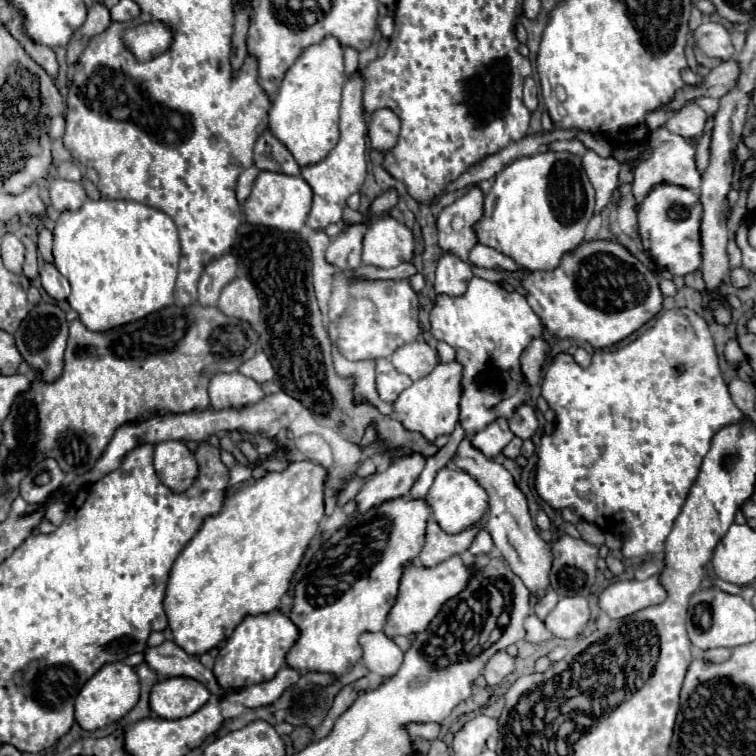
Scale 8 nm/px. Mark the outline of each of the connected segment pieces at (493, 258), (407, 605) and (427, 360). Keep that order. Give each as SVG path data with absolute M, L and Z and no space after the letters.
M476 244L476 246L470 250L468 258L470 258L470 262L472 262L474 266L480 266L480 268L518 270L518 264L516 264L512 258L508 258L508 256L500 254L498 250L492 250L490 246L484 246L484 244Z
M452 556L432 568L426 568L422 564L412 562L408 568L404 568L402 578L400 578L400 590L396 596L394 606L388 612L388 620L384 626L384 634L388 634L390 638L398 636L398 634L420 634L428 628L428 624L432 622L432 618L440 612L440 608L444 606L444 602L448 602L450 598L458 596L470 582L470 578L478 572L478 568L470 570L464 560L460 556Z
M410 342L400 346L390 360L398 372L410 376L412 380L420 380L438 364L438 352L426 342Z

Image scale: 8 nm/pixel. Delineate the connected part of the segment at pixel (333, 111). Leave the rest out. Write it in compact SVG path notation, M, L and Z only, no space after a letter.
M332 36L324 38L322 44L316 44L316 46L310 46L308 50L304 50L304 54L286 72L286 78L280 84L280 90L272 102L272 108L270 108L268 128L290 150L290 154L298 162L298 166L318 164L336 146L338 136L340 136L340 132L338 132L338 110L340 110L340 94L342 94L344 80L346 80L344 78L344 50L342 50L340 42Z

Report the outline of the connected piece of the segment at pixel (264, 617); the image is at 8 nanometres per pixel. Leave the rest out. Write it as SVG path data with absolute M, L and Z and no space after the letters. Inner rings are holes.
M272 610L266 614L246 616L234 630L234 634L220 648L214 664L214 674L224 688L244 688L256 682L272 680L276 672L282 668L288 650L298 640L296 624L280 610Z

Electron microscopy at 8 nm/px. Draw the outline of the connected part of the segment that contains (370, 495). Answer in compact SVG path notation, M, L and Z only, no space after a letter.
M420 452L398 456L390 464L388 470L370 478L362 486L362 490L356 494L358 510L368 512L372 506L376 508L388 500L408 496L408 492L410 492L414 480L418 478L418 474L422 472L424 464L426 464L426 458Z

